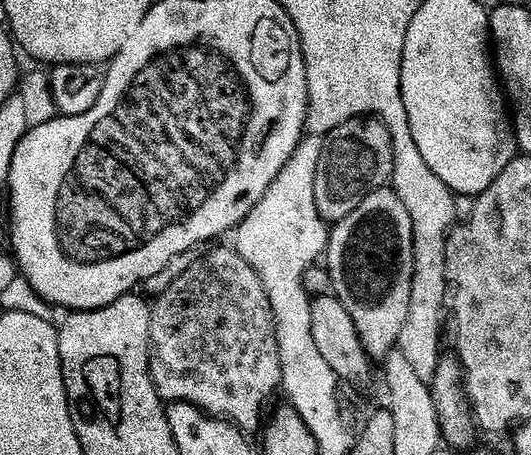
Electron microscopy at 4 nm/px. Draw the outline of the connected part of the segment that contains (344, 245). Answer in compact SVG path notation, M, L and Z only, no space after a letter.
M385 188L373 189L364 197L364 202L350 212L341 222L331 227L326 263L332 273L332 286L335 296L346 308L346 312L356 321L361 344L365 352L376 360L388 357L389 351L395 349L400 340L400 333L410 312L412 295L412 274L416 270L416 257L412 251L412 225L410 216L397 196L395 190Z

